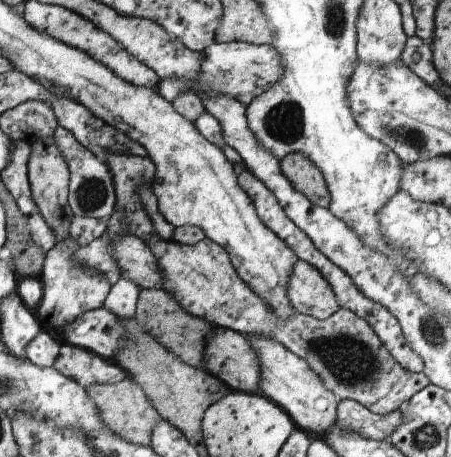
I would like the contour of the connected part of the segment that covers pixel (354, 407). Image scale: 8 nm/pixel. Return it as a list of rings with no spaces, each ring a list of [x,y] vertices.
[[[339,400],[338,424],[345,432],[358,432],[370,440],[386,440],[398,424],[403,422],[401,410],[381,416],[364,407],[359,401]]]

